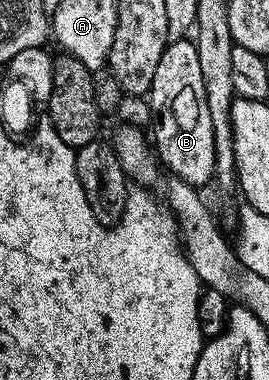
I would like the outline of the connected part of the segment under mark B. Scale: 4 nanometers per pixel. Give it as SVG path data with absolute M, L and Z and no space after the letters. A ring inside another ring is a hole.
M190 38L168 43L165 53L161 53L157 73L153 73L150 99L151 115L155 118L153 147L158 162L163 162L172 171L170 174L174 178L185 181L196 189L203 189L210 179L212 182L215 175L213 121L209 117L209 105L205 105L205 81L201 81L197 49Z

